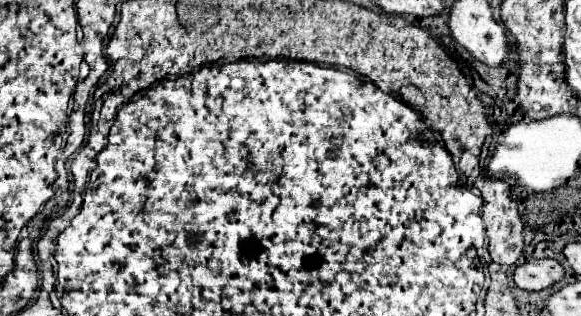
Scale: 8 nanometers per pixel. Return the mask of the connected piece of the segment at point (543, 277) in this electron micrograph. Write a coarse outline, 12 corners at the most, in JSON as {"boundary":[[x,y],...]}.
{"boundary":[[531,259],[513,271],[519,289],[539,291],[563,277],[553,259]]}

